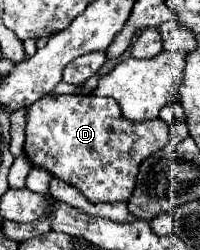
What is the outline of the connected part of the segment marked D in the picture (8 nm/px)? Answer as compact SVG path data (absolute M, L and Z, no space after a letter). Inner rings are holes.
M45 95L27 109L25 127L25 155L33 167L49 171L53 177L77 187L93 203L115 203L127 201L135 187L135 175L139 163L147 159L153 151L167 145L169 125L157 117L153 121L125 121L121 117L121 107L109 97L97 95Z

